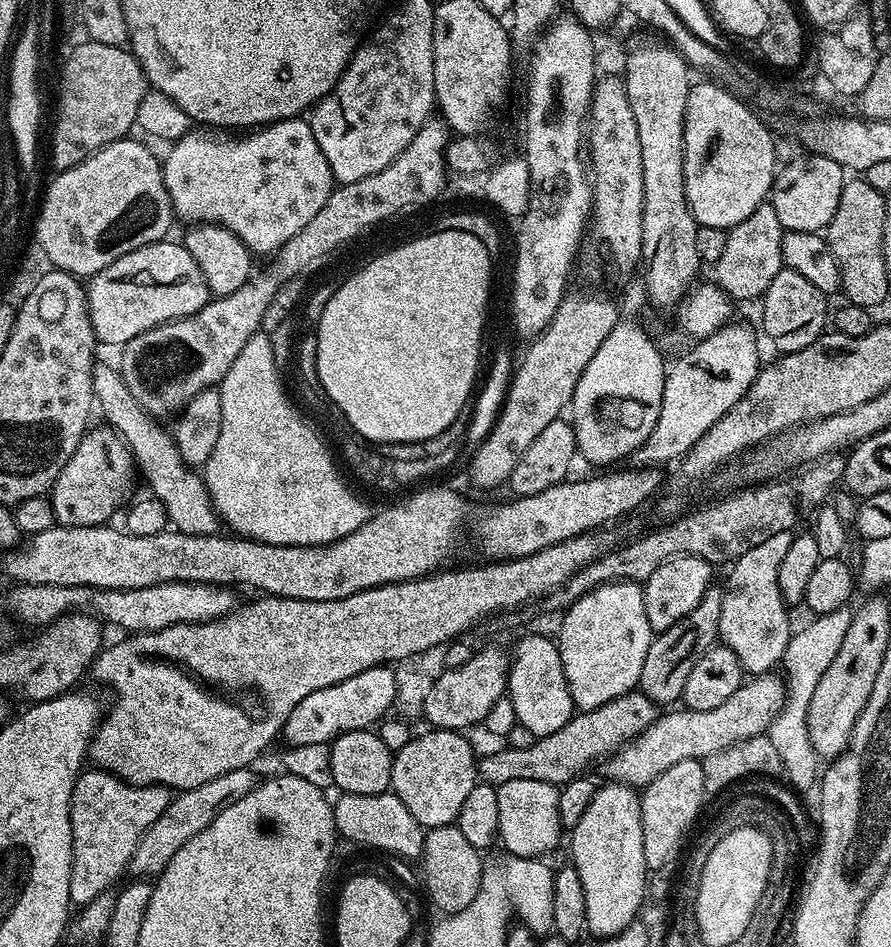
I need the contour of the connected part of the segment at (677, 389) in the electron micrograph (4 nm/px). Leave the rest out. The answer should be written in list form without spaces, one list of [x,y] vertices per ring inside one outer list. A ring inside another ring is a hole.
[[[729,322],[705,340],[695,341],[689,352],[671,361],[664,378],[658,422],[634,460],[640,466],[665,466],[688,455],[698,438],[747,396],[762,367],[756,336],[744,324]]]

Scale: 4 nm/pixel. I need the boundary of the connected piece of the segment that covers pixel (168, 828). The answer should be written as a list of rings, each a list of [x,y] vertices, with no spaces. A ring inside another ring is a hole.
[[[251,767],[229,770],[227,774],[218,774],[218,778],[210,778],[210,782],[202,782],[202,786],[176,792],[166,810],[162,810],[158,822],[154,822],[154,826],[150,826],[146,834],[142,834],[128,863],[128,872],[136,878],[159,876],[160,871],[170,862],[170,858],[174,858],[174,854],[178,854],[178,850],[182,850],[182,846],[186,846],[186,842],[194,838],[194,834],[202,834],[202,830],[206,830],[206,826],[210,826],[210,822],[214,822],[214,818],[218,818],[222,810],[234,806],[234,802],[246,798],[246,794],[250,794],[250,790],[256,788],[258,776],[252,771]]]

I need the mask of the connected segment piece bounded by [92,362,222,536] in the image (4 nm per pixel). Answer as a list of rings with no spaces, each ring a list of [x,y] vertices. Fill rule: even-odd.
[[[93,363],[92,394],[95,407],[105,416],[107,427],[113,428],[120,437],[123,447],[132,451],[131,459],[135,467],[144,475],[151,495],[164,507],[168,523],[177,532],[215,536],[221,531],[222,521],[212,507],[212,499],[204,484],[203,475],[182,462],[173,433],[164,429],[165,425],[151,416],[130,394],[130,386],[120,377],[119,367]]]

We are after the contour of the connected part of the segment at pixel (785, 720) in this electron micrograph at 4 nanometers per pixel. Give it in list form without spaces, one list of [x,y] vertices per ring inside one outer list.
[[[853,609],[834,610],[834,614],[822,614],[809,619],[804,629],[793,635],[782,661],[782,668],[788,671],[786,676],[786,699],[784,708],[774,718],[774,722],[767,730],[769,736],[782,757],[787,783],[793,792],[804,801],[809,809],[816,810],[820,806],[820,778],[821,769],[816,769],[818,757],[814,746],[810,742],[808,733],[808,707],[810,698],[814,698],[814,688],[822,678],[826,666],[834,662],[834,654],[838,654],[838,646],[842,646],[842,638],[852,621]]]

